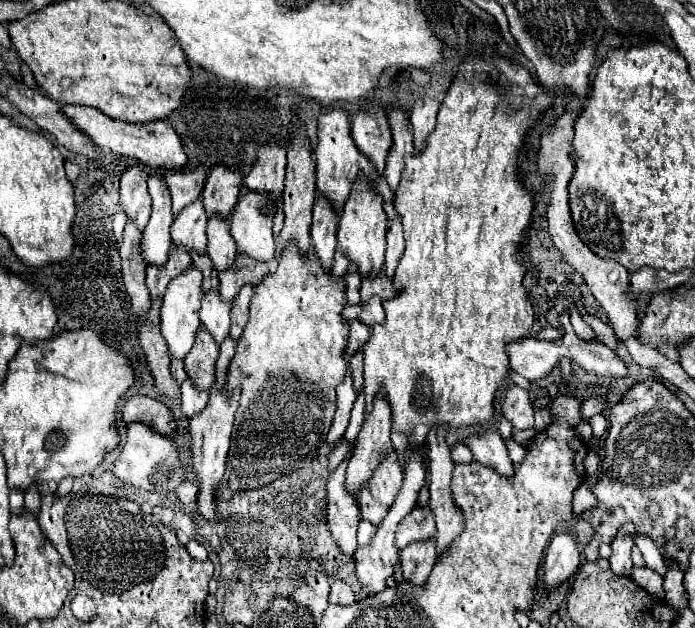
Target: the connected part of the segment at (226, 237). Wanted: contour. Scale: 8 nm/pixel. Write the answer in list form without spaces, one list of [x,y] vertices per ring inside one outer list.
[[[213,215],[207,223],[207,253],[217,267],[217,271],[225,271],[225,267],[233,265],[233,259],[237,255],[235,239],[229,233],[229,217]]]

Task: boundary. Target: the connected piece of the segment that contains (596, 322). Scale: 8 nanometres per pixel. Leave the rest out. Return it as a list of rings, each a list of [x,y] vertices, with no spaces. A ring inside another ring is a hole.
[[[583,311],[583,319],[593,327],[593,331],[595,331],[595,335],[597,335],[597,339],[601,341],[601,343],[605,343],[607,347],[611,347],[611,349],[615,349],[615,333],[613,333],[613,329],[609,327],[609,325],[605,325],[601,319],[597,319],[597,317],[593,317],[593,315],[589,315],[589,313],[585,313]]]

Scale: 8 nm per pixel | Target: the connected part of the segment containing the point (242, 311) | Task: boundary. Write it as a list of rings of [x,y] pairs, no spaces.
[[[245,285],[241,287],[237,299],[235,299],[235,305],[231,309],[231,337],[237,341],[245,329],[245,323],[249,319],[249,301],[251,301],[251,295],[253,295],[253,287],[251,285]]]

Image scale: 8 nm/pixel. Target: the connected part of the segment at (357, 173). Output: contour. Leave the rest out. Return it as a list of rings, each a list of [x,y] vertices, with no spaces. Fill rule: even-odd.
[[[333,109],[329,113],[323,113],[319,115],[317,119],[317,137],[319,137],[319,143],[317,143],[317,149],[315,149],[315,163],[317,163],[317,189],[321,195],[325,195],[333,207],[337,211],[341,211],[341,207],[345,205],[347,197],[349,197],[349,191],[351,191],[351,185],[355,183],[355,179],[359,179],[361,175],[369,177],[379,193],[383,195],[385,201],[393,201],[395,197],[395,191],[387,185],[385,177],[379,175],[375,169],[373,169],[373,163],[357,149],[353,137],[351,137],[351,123],[349,123],[349,115],[345,109]]]

